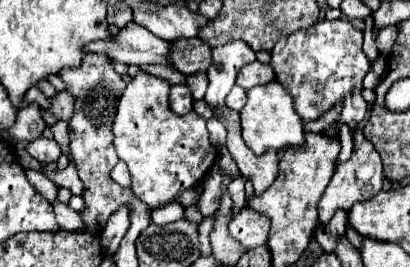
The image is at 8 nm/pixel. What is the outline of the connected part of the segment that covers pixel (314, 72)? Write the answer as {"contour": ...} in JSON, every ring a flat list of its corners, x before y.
{"contour":[[337,19,311,25,309,29,297,31,291,37,283,37,271,51,275,59,275,63,271,61,271,65,277,73,277,81,293,97,297,113,305,121,321,117,327,109,331,109,339,101,339,97,345,99,343,113,337,125,325,129,325,133,339,133,341,123,347,123,351,131,355,131,367,113,367,101,361,97,363,87,361,83,371,63,367,61,361,45,363,45,363,33,355,29,347,19]]}

